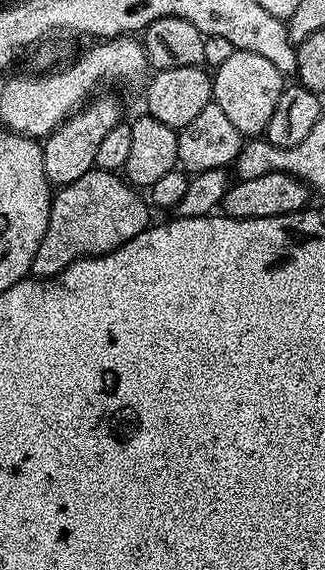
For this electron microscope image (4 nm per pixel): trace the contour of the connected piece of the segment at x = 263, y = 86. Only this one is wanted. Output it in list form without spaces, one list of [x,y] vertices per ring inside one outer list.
[[[236,51],[224,65],[213,72],[214,97],[213,103],[224,109],[232,125],[240,129],[243,137],[258,137],[265,132],[266,125],[276,109],[276,101],[280,101],[280,93],[284,86],[284,77],[272,65],[272,61],[259,57],[257,53]]]

